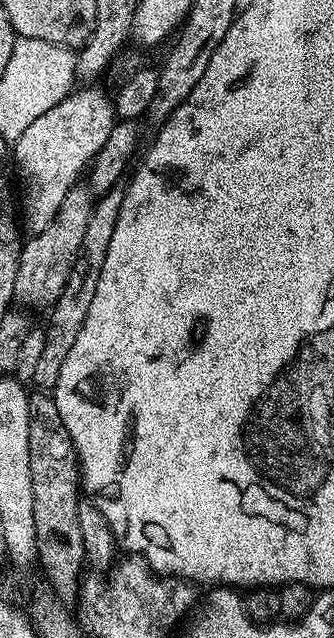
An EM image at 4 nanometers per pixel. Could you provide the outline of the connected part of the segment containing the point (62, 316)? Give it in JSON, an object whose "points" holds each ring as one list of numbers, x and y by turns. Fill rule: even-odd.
{"points":[[114,188,100,195,93,203,91,220,87,220,87,232,84,233,79,252,71,264,67,284,63,284,59,298,53,302,48,311,49,326,44,327,45,343,39,361,35,364,35,376,32,381,32,385,40,391,51,392,58,383,63,360,67,360,67,352,71,352,71,344,75,344,75,336,79,336,83,320,87,320,91,299,95,296,95,288,99,284,99,272,103,272,103,260,107,260,107,244,111,244,111,235,115,232,115,220,119,220,119,208,123,208,124,199,124,189]]}

